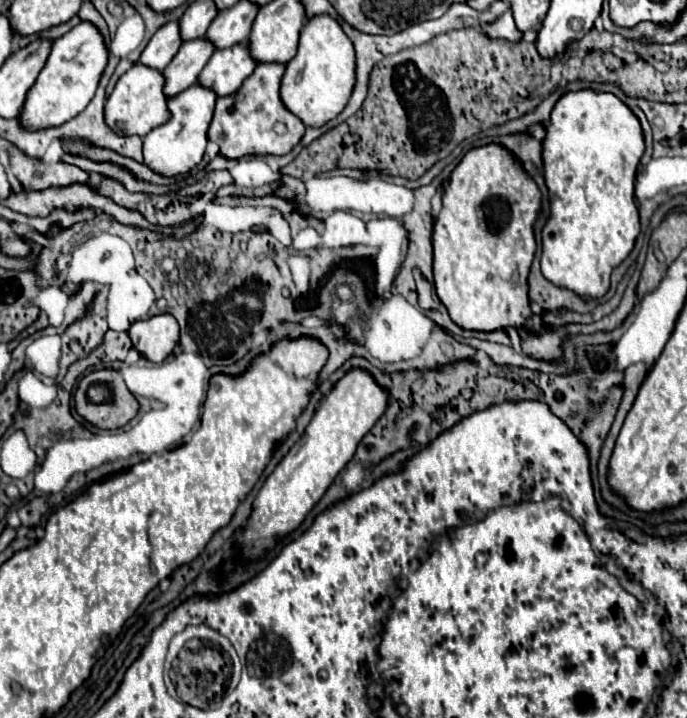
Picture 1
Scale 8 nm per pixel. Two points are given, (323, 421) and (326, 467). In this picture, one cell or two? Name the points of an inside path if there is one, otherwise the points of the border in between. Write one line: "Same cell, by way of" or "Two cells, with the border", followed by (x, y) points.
Same cell, by way of (323, 444)

